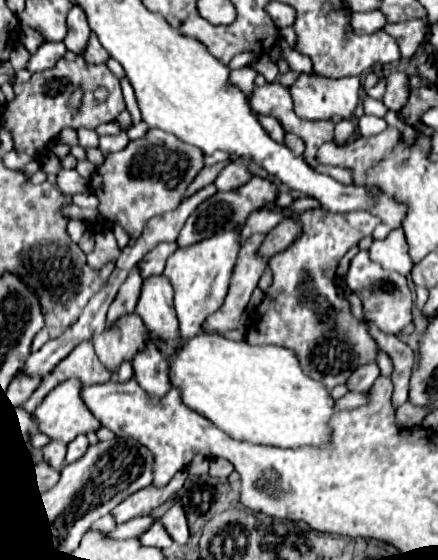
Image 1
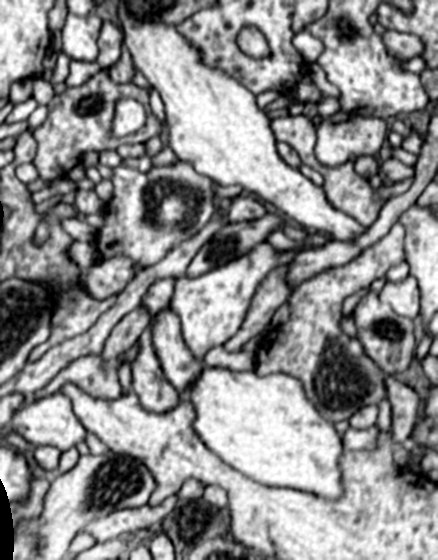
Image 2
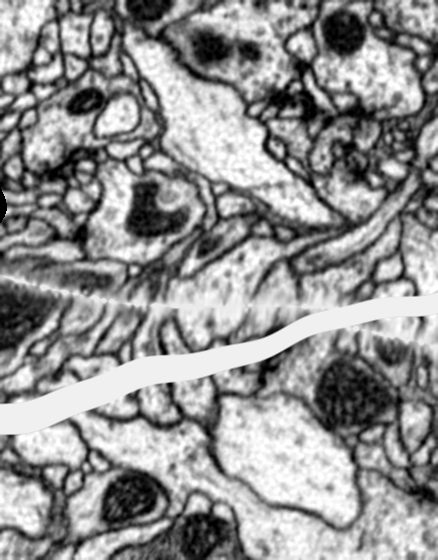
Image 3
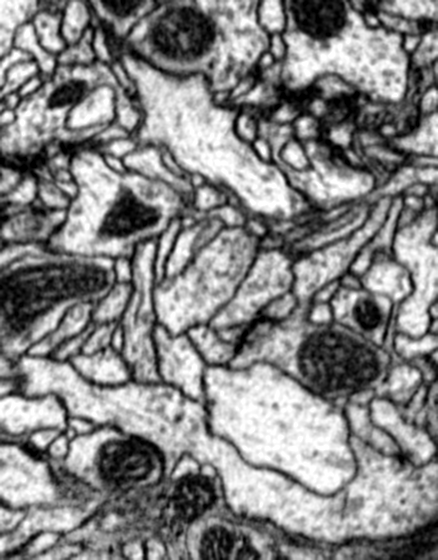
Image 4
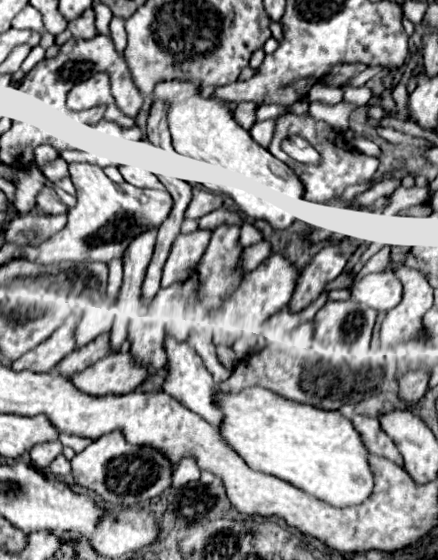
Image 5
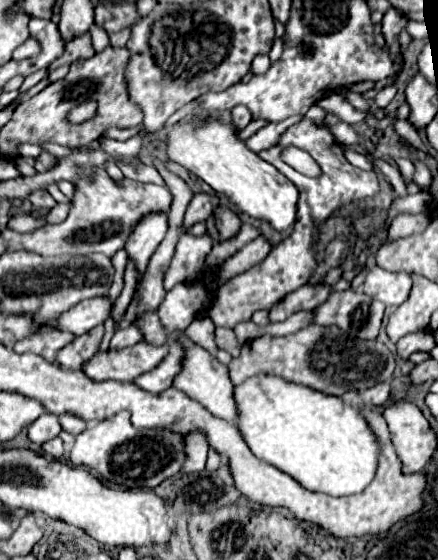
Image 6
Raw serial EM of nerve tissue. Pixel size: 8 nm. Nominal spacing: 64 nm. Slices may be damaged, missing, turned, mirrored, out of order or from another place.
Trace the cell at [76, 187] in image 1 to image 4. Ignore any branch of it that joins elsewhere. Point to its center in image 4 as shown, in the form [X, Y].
[50, 194]

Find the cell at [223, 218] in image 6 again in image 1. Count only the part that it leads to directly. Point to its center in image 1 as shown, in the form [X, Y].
[200, 275]

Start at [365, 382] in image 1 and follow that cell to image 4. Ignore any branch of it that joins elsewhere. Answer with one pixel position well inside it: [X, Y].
[363, 397]

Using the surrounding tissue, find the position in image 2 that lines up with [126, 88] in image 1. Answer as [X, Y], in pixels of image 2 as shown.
[156, 110]

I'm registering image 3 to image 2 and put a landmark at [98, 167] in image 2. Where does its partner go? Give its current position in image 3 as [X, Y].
[92, 165]

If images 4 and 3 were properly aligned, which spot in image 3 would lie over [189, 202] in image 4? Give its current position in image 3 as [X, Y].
[207, 210]

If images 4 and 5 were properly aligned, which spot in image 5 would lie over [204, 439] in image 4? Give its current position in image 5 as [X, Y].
[203, 449]

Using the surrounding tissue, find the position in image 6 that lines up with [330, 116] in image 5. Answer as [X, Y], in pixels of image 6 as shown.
[332, 128]

